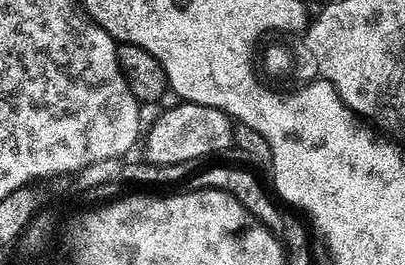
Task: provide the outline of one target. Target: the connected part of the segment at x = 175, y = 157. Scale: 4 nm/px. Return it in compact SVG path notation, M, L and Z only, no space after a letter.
M182 100L176 101L174 104L176 106L169 107L168 110L164 112L164 114L157 115L155 118L155 123L153 123L152 126L148 128L148 130L146 127L145 137L141 142L141 150L143 146L142 157L146 159L146 161L152 162L154 166L164 166L165 164L185 164L185 160L197 160L198 158L207 160L210 159L210 154L219 154L222 152L222 150L228 149L230 151L232 149L235 140L235 126L233 125L233 119L231 119L228 114L221 112L217 108L209 108L205 104L193 104L192 102L185 102Z

